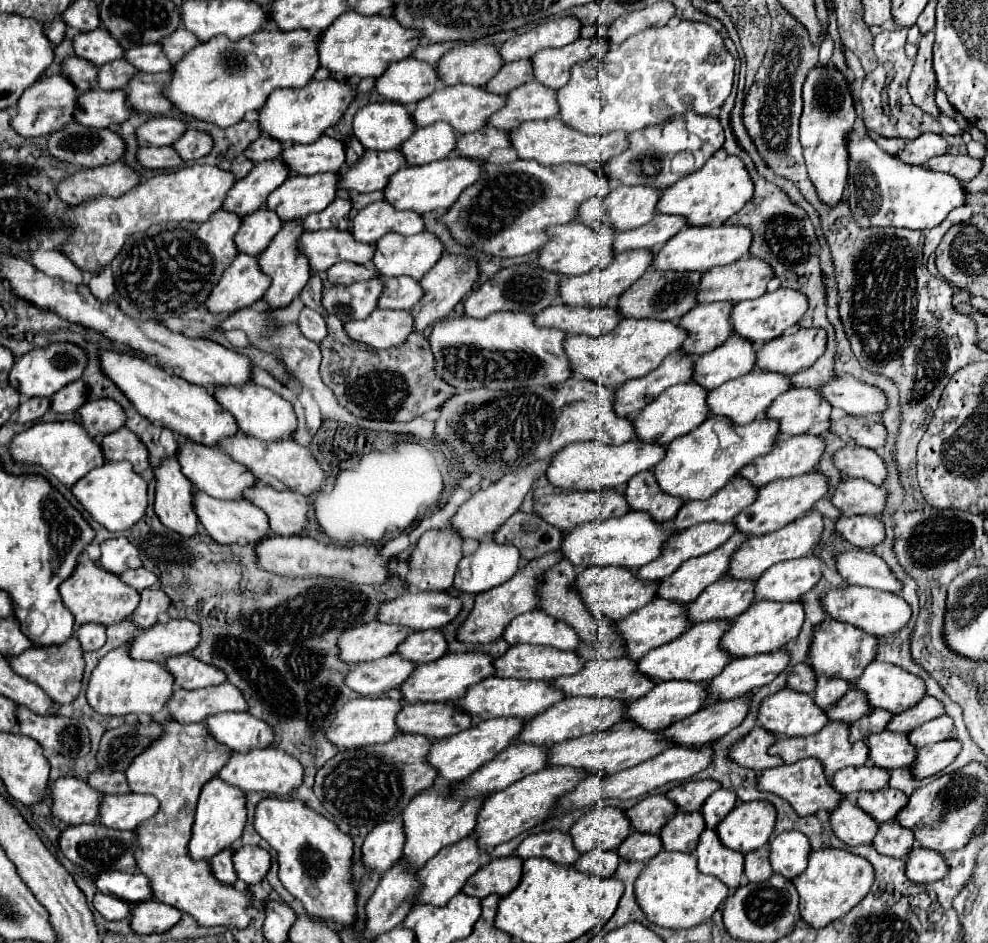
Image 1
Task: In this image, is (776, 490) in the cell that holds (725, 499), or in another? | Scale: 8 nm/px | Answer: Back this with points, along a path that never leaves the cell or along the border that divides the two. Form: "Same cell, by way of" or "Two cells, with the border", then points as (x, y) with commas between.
Two cells, with the border (732, 523), (733, 519), (743, 509), (745, 509), (746, 506), (753, 504), (753, 501), (755, 501), (755, 497), (757, 497), (758, 488)

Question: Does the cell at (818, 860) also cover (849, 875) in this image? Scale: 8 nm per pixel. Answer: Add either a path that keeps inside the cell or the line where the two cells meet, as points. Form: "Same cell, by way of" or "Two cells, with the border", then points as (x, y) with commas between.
Same cell, by way of (837, 869)

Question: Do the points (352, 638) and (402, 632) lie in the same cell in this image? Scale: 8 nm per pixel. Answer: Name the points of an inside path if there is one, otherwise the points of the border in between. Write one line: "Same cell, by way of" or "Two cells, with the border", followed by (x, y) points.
Same cell, by way of (354, 641)

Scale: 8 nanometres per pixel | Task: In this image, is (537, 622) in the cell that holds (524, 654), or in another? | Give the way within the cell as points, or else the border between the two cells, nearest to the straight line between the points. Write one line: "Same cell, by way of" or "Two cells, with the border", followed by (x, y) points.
Two cells, with the border (510, 646), (518, 644), (529, 644), (552, 647), (553, 649), (558, 649), (559, 651), (576, 651)

